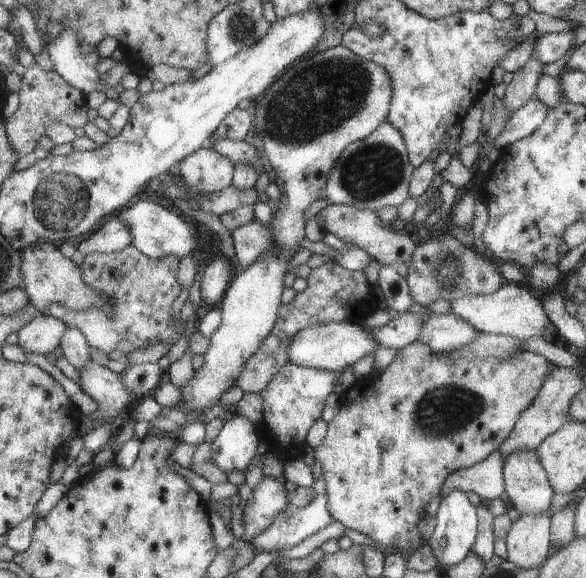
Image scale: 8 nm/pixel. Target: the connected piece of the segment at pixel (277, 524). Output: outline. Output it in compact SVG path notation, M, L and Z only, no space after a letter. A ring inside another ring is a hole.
M315 479L312 486L315 491L314 499L301 508L288 505L275 517L270 528L250 541L256 549L269 553L290 549L334 521L329 512L325 479Z

